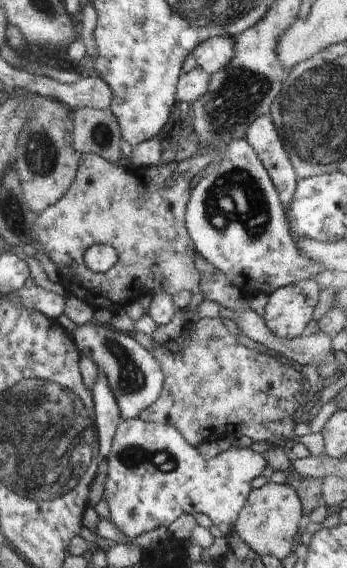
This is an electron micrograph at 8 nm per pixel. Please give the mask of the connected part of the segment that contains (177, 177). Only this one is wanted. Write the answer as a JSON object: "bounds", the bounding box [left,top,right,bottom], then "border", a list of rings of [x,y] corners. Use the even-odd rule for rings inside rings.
{"bounds":[33,153,206,314],"border":[[[82,153],[81,166],[67,194],[41,212],[33,224],[35,240],[54,262],[58,283],[63,285],[68,295],[80,298],[94,310],[106,309],[115,314],[142,294],[168,293],[172,296],[180,291],[198,293],[200,272],[194,265],[197,251],[185,227],[185,215],[192,194],[190,182],[204,166],[206,160],[194,155],[194,158],[160,161],[154,166],[134,170],[94,153]],[[93,244],[112,245],[117,250],[118,262],[105,273],[97,273],[86,264],[86,252]]]}

